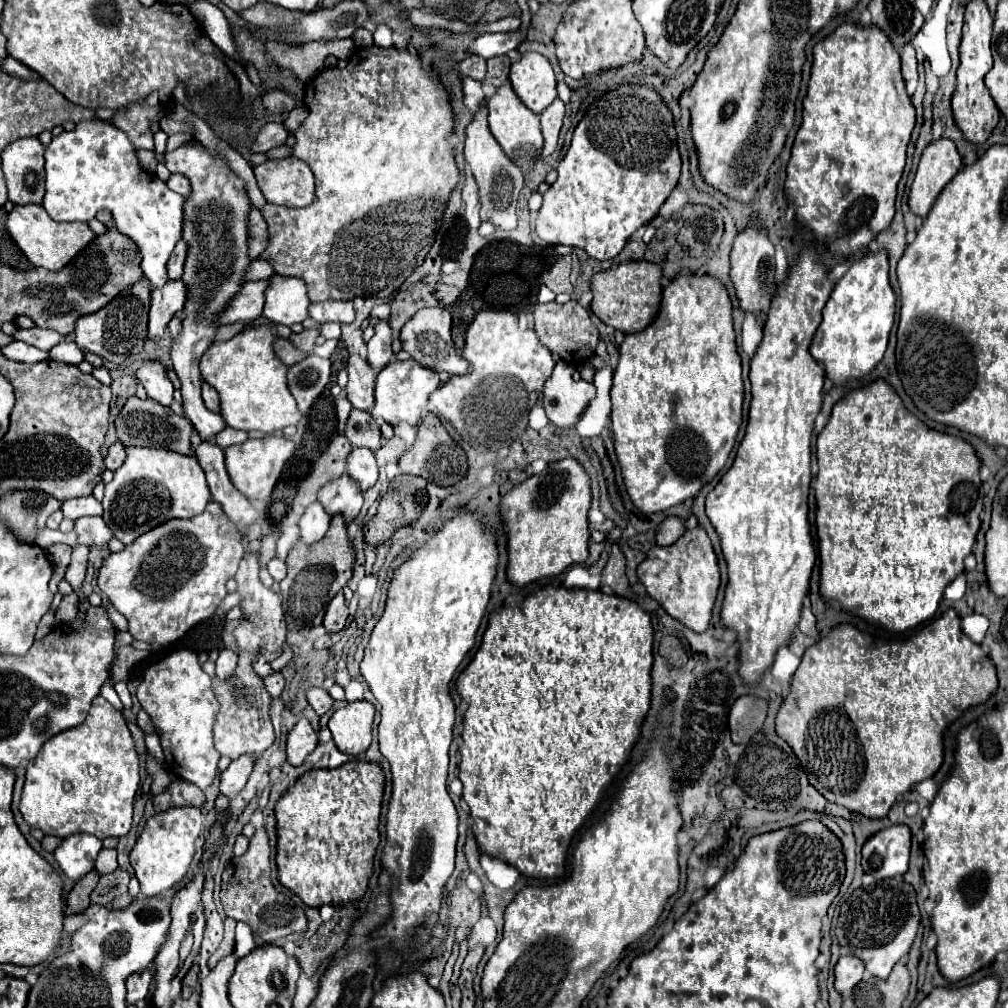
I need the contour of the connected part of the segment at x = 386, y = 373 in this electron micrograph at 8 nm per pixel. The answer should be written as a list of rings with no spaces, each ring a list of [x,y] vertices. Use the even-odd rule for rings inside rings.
[[[414,359],[408,361],[392,361],[388,363],[376,377],[376,405],[374,405],[374,415],[380,415],[386,423],[398,425],[398,423],[408,423],[408,425],[418,425],[422,419],[422,413],[426,409],[430,393],[440,385],[440,377],[418,365]]]

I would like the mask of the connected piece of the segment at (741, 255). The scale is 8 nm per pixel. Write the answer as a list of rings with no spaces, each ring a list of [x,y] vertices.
[[[754,221],[752,227],[736,235],[732,253],[730,253],[730,279],[736,289],[736,297],[740,303],[740,309],[744,313],[766,317],[766,311],[770,307],[772,295],[776,291],[774,283],[774,245],[770,243],[766,231],[762,231],[760,223]]]

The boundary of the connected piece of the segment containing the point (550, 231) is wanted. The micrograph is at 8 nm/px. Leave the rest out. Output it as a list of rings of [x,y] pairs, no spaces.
[[[622,85],[616,91],[602,95],[590,105],[584,119],[578,123],[572,145],[558,165],[558,179],[544,193],[544,205],[536,219],[536,233],[550,245],[570,245],[584,249],[594,259],[614,259],[626,239],[646,225],[680,177],[682,159],[678,155],[674,119],[660,95],[646,85]]]

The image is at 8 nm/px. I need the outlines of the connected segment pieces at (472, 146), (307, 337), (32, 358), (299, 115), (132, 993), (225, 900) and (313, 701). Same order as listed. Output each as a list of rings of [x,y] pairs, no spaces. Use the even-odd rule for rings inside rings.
[[[482,105],[478,115],[474,117],[474,121],[468,125],[466,129],[466,163],[472,169],[466,171],[466,183],[462,189],[462,199],[464,199],[464,219],[468,223],[470,229],[478,229],[480,227],[480,217],[482,221],[490,221],[496,229],[514,229],[516,227],[516,205],[518,205],[518,193],[522,189],[522,171],[504,155],[502,147],[498,145],[498,141],[492,137],[490,129],[488,129],[488,121],[486,121],[486,107]],[[480,195],[480,199],[478,199]],[[482,203],[482,209],[480,209]],[[480,211],[480,215],[478,215]]]
[[[312,327],[312,329],[304,329],[302,333],[294,333],[294,335],[290,335],[290,341],[292,341],[298,349],[310,353],[318,335],[320,335],[320,327]]]
[[[12,341],[10,345],[2,347],[2,353],[12,359],[12,361],[20,361],[20,363],[38,363],[38,361],[44,361],[48,359],[48,353],[38,349],[38,347],[32,347],[24,341]]]
[[[298,106],[289,113],[288,118],[283,122],[283,124],[290,133],[293,133],[304,122],[307,116],[307,109]]]
[[[150,969],[142,971],[142,973],[134,973],[126,979],[126,987],[128,987],[128,1003],[142,1003],[148,993],[150,993],[150,983],[152,983],[152,973]]]
[[[264,827],[256,829],[256,835],[250,839],[248,851],[242,857],[234,857],[222,873],[220,901],[228,917],[248,923],[252,931],[266,943],[292,933],[302,933],[308,927],[308,919],[302,907],[298,907],[290,897],[278,893],[270,883],[270,847]]]
[[[310,687],[306,691],[306,697],[308,697],[308,703],[312,705],[312,709],[322,717],[332,705],[334,705],[334,699],[328,695],[328,691],[324,691],[322,687]]]

